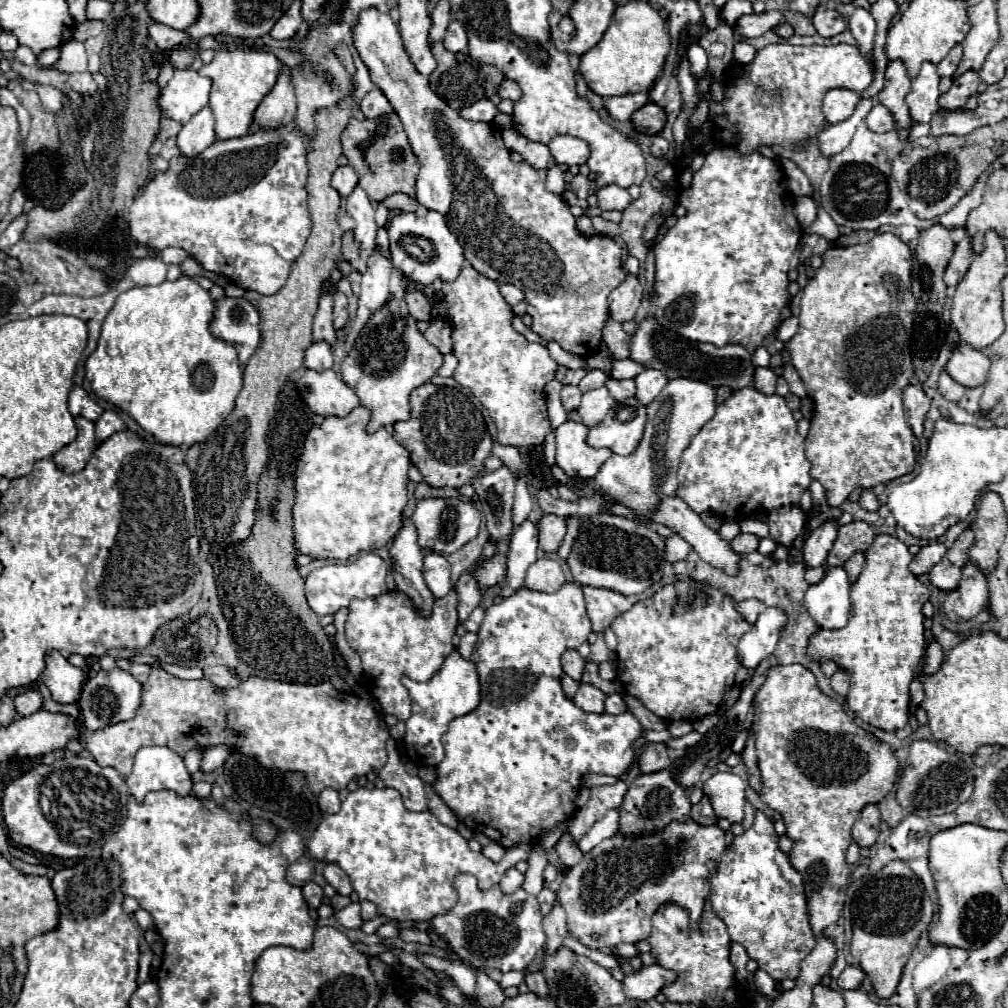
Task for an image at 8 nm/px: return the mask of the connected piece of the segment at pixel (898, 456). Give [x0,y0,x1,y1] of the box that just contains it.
[784,233,916,507]

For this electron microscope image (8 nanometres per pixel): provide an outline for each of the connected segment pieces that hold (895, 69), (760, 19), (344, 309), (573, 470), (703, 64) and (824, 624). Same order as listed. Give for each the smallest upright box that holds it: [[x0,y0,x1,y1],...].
[[876,61,912,139],[736,11,784,37],[334,293,348,329],[556,421,612,479],[688,45,708,79],[804,567,850,629]]

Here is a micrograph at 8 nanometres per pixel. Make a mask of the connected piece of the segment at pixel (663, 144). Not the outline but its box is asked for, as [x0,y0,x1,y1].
[650,135,670,157]

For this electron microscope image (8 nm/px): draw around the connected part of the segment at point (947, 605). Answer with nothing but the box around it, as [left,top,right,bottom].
[942,563,988,623]

